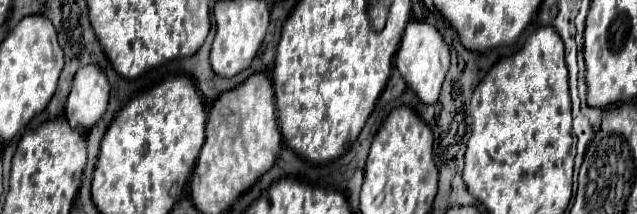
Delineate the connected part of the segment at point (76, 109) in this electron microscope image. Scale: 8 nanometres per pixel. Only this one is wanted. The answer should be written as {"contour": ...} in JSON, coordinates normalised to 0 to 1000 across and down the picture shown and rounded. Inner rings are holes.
{"contour":[[[133,304],[118,341],[115,416],[102,491],[102,547],[111,593],[143,603],[168,509],[171,388],[152,304]]]}

